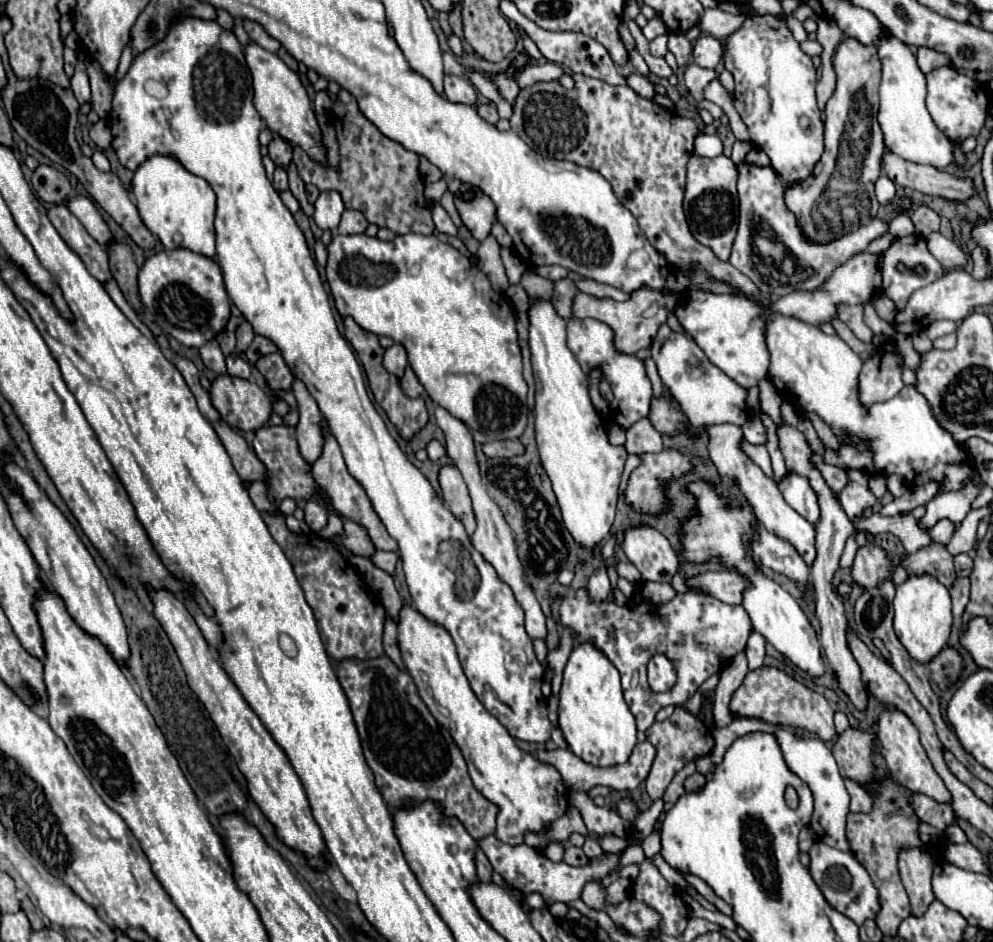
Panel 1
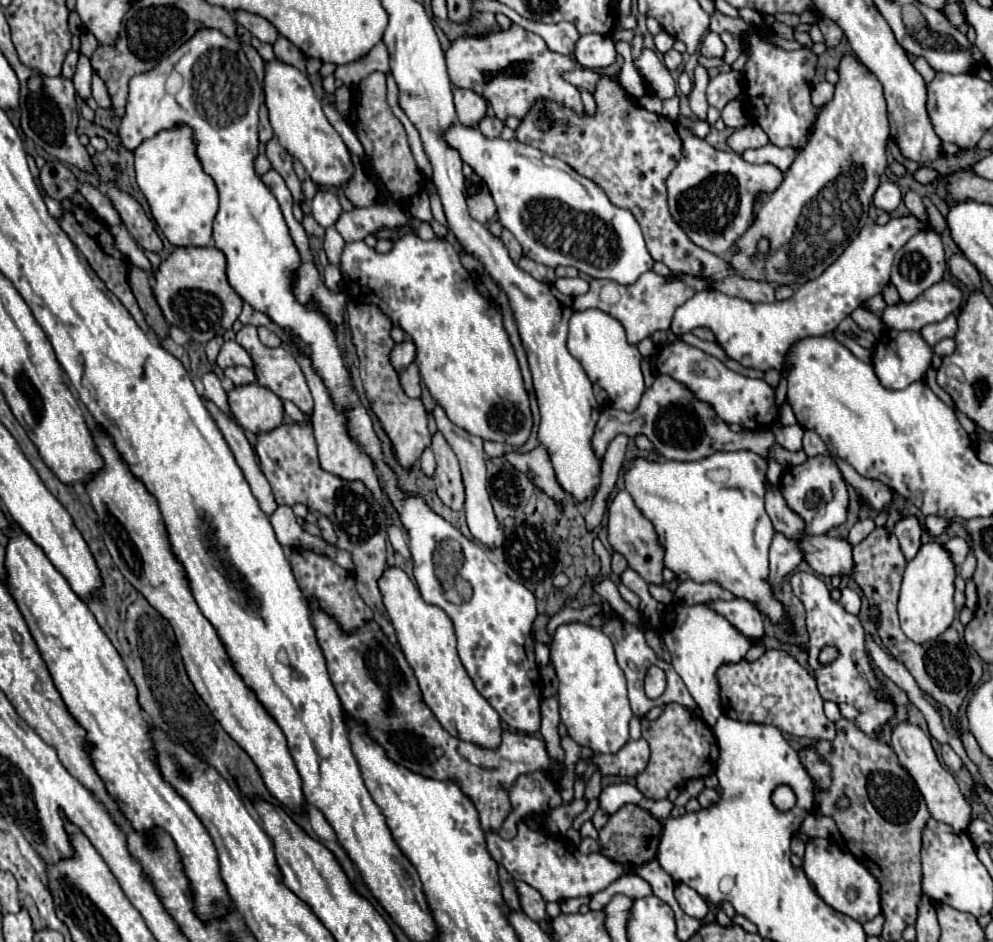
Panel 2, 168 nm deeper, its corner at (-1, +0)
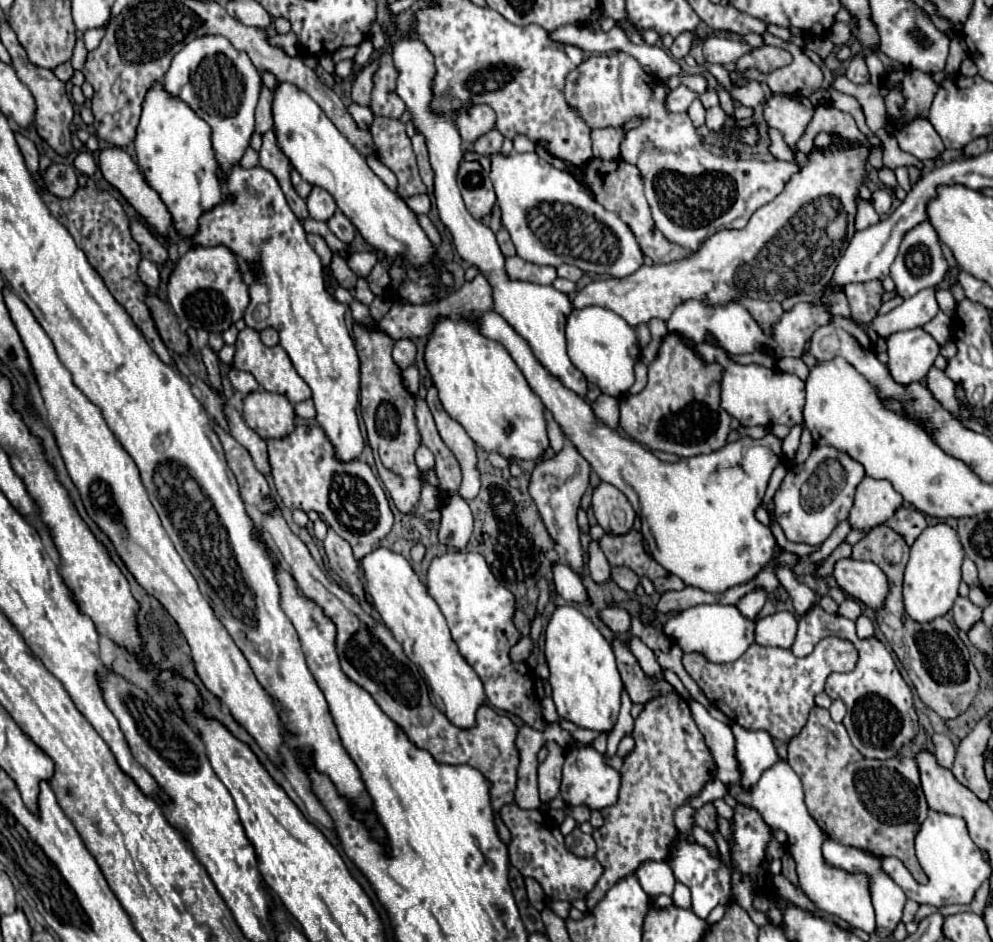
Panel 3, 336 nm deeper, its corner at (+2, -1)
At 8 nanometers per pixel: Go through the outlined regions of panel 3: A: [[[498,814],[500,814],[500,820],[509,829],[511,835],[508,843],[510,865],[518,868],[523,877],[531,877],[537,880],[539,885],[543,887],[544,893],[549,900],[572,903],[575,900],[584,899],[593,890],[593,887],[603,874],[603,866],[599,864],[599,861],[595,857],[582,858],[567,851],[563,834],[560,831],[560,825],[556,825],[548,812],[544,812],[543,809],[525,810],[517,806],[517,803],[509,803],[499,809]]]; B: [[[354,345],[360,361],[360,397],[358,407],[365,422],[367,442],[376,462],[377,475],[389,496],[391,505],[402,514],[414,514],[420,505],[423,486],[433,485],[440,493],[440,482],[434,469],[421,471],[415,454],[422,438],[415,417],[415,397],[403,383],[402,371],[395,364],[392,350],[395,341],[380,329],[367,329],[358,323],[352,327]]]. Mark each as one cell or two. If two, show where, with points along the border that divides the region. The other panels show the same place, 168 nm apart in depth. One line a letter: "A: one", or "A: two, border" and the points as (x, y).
A: one
B: one

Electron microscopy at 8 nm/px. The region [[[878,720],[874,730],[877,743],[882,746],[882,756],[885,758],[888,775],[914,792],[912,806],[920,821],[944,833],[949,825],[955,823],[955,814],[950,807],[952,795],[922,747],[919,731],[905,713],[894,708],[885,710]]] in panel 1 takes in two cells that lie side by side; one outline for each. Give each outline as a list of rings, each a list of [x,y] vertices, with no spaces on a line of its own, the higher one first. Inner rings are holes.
[[[887,709],[879,717],[874,730],[878,745],[882,746],[882,756],[885,758],[888,775],[895,778],[900,785],[907,787],[911,792],[926,795],[937,803],[950,804],[952,795],[947,786],[933,768],[932,761],[920,741],[920,734],[909,717],[897,709]]]
[[[914,793],[911,801],[920,821],[934,827],[937,831],[944,833],[949,825],[955,823],[955,814],[950,804],[937,803],[930,797],[919,793]]]

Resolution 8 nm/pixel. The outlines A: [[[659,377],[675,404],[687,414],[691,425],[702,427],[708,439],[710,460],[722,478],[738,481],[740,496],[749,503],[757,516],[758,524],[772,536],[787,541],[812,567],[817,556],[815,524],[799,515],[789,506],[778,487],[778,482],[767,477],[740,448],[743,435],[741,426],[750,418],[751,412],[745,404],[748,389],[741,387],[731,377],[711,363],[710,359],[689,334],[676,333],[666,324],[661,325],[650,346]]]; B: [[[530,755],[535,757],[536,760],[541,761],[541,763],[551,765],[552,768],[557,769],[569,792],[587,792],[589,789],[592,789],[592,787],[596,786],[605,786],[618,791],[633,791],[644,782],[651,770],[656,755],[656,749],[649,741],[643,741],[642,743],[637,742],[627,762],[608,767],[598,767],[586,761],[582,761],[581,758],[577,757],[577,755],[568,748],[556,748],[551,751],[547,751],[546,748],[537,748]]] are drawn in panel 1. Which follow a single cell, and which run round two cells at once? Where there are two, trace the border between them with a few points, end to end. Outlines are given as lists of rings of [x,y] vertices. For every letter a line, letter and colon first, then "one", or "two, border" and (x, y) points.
A: two, border (740, 426), (724, 422), (710, 424), (702, 428)
B: one

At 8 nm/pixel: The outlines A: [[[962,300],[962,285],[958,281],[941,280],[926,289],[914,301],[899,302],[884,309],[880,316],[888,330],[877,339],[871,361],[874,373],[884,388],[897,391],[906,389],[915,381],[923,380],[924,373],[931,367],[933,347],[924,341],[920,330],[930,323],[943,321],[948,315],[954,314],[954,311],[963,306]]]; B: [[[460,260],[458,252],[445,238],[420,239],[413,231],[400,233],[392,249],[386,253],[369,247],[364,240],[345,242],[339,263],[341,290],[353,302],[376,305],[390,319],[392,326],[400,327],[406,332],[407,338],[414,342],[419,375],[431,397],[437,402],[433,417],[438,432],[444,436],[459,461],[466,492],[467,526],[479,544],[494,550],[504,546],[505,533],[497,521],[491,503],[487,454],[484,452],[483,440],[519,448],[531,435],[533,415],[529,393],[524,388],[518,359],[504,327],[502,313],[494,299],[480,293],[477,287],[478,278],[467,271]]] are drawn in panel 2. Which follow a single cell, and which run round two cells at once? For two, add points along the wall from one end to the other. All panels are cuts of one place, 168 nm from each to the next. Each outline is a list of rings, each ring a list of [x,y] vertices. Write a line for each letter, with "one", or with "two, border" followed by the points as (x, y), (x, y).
A: two, border (888, 329), (917, 330), (919, 332)
B: two, border (437, 406), (455, 424), (479, 436), (482, 440)

